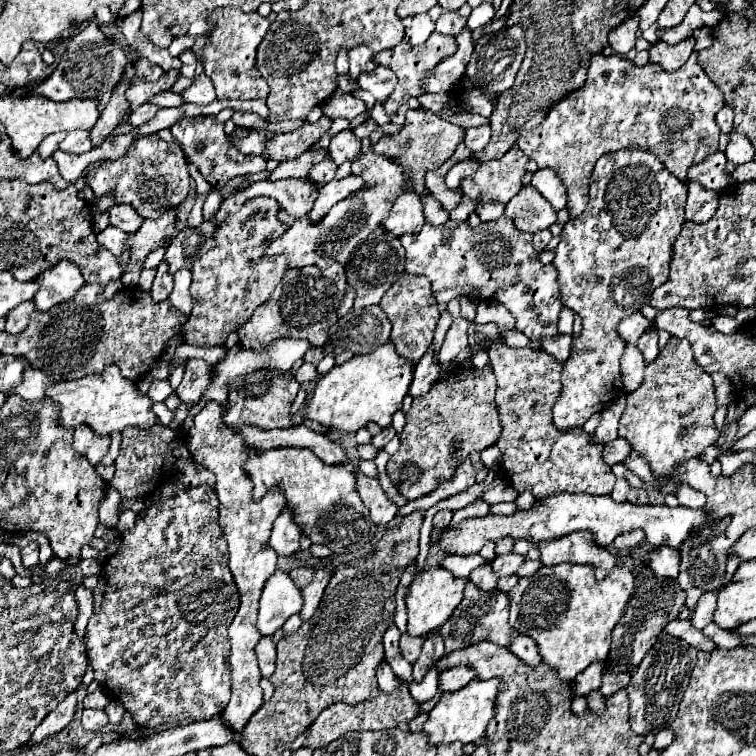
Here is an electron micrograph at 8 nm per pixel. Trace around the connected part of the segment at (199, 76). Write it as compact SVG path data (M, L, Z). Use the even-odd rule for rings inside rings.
M199 64L197 72L195 72L195 80L193 80L191 88L187 88L181 96L185 102L193 102L193 104L209 104L217 98L211 80L203 72L203 64Z

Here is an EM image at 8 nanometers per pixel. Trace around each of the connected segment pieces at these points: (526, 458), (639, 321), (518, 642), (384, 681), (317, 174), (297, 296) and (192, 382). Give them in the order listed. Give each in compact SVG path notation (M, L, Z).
M493 344L489 348L489 358L493 364L493 374L497 378L495 404L501 420L501 436L497 440L497 446L503 452L499 464L503 480L509 482L517 492L525 490L531 492L535 500L545 500L547 496L553 496L557 492L585 492L593 496L611 494L615 486L615 474L611 472L611 466L603 462L603 444L593 442L593 438L585 434L583 428L575 428L571 432L559 432L551 424L551 406L559 396L563 364L545 350L511 348L507 344L503 346Z
M635 312L633 316L621 320L617 328L619 328L619 336L621 336L627 344L635 344L637 338L651 328L651 322L649 322L641 312Z
M519 634L511 644L509 644L509 650L519 656L525 664L529 666L539 666L543 660L539 658L539 650L535 648L535 642L531 640L531 636L523 636Z
M383 662L379 668L377 668L377 682L379 682L379 688L383 688L383 690L387 690L387 692L391 692L391 690L395 690L397 688L397 676L393 674L393 670L391 670L391 666L387 664L387 662Z
M325 158L323 162L315 164L315 168L309 172L309 178L317 186L323 186L323 184L327 184L327 182L331 182L335 178L335 170L337 170L337 164L331 158Z
M311 264L301 270L287 270L267 304L257 308L251 320L237 330L239 344L257 350L277 338L305 338L311 346L323 346L329 326L337 322L335 310L343 298L345 284L345 268L341 264L331 264L329 268L315 268L315 264Z
M189 358L185 362L185 376L183 382L179 384L179 388L175 390L175 394L187 402L187 404L195 404L201 400L201 392L209 386L209 378L211 376L211 366L199 358Z

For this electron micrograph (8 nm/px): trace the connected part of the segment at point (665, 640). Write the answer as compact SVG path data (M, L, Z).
M661 632L657 636L657 642L651 646L643 662L639 664L637 672L631 676L631 682L627 686L629 692L629 714L631 714L631 730L635 734L657 734L659 730L665 730L671 726L671 722L677 716L679 702L683 698L683 692L687 690L691 670L697 662L697 650L691 644L685 644L683 640L675 640L675 636L667 636Z

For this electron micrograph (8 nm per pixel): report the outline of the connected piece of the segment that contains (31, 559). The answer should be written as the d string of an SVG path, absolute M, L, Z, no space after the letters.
M31 542L27 548L21 550L21 562L25 568L35 568L39 564L39 544Z

